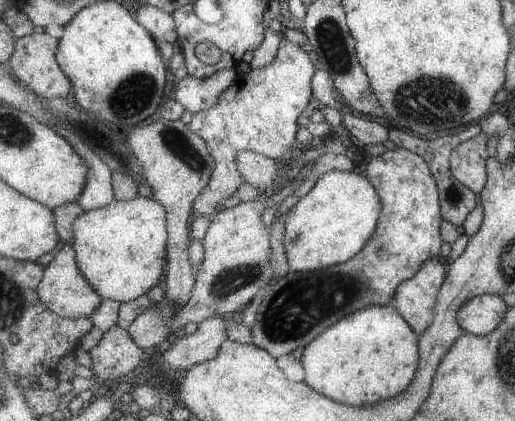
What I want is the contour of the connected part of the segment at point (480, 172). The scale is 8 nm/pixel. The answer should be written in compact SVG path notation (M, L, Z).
M482 131L464 140L452 151L454 176L475 194L482 194L488 185L488 161L491 149L487 146L489 135Z

